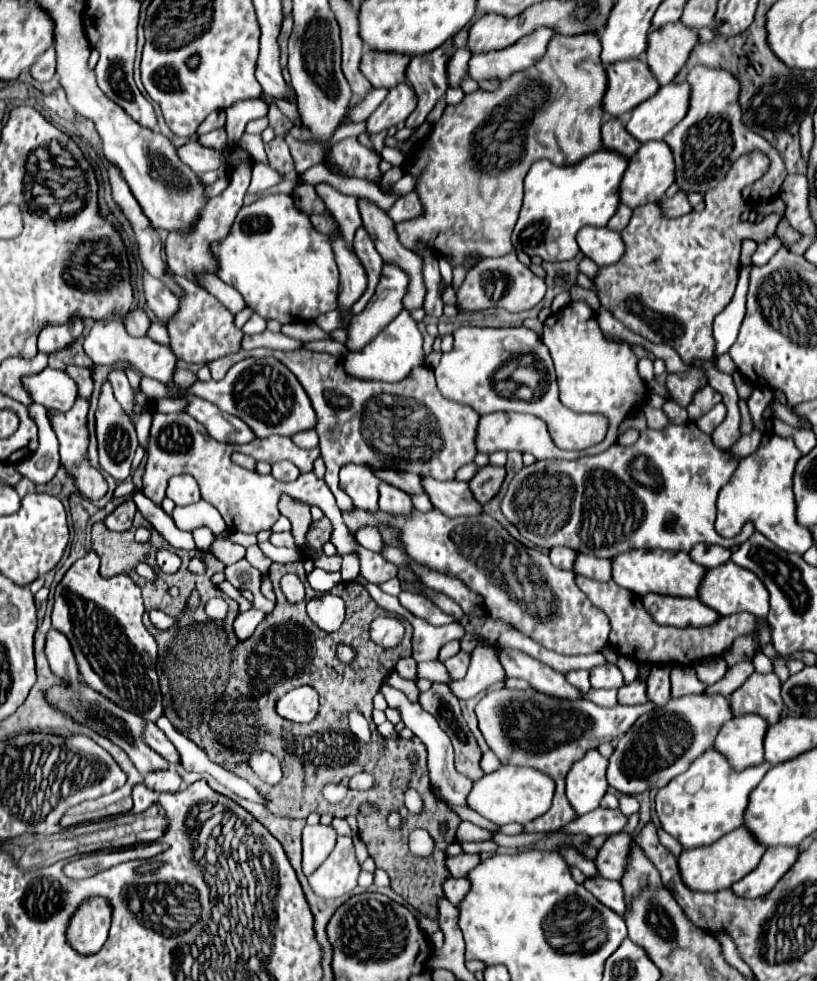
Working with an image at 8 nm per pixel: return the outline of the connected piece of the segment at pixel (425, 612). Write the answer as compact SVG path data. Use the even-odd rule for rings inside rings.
M408 593L408 599L400 599L402 607L406 607L410 613L414 613L416 617L424 619L424 621L430 621L432 625L446 625L450 621L454 621L454 617L446 615L444 611L440 611L432 601L428 601L426 597L422 595L414 595L414 593Z

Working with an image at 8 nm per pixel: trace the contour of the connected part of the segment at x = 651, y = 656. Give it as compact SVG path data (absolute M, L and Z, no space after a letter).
M576 575L578 587L586 593L586 597L592 601L594 607L606 613L610 619L612 631L610 631L610 645L624 657L634 659L636 663L680 663L680 665L692 665L692 661L698 659L708 659L708 657L718 657L724 655L734 639L744 637L744 635L758 635L758 651L762 651L768 643L772 643L770 635L770 625L766 619L758 619L756 615L750 613L734 613L728 617L722 617L718 623L710 627L686 627L686 629L674 629L674 627L660 627L650 613L644 609L642 599L616 585L614 581L610 583L600 583L594 579L586 579L582 575Z

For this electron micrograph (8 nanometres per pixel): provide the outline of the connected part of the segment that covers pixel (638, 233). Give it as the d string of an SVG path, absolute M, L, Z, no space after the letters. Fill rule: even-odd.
M754 151L750 155L742 155L728 171L726 179L718 183L718 187L706 193L706 209L702 213L688 213L680 219L666 219L658 211L656 203L648 203L646 207L636 207L628 227L620 233L624 241L624 255L614 265L602 267L596 275L598 297L600 303L630 331L654 341L666 343L674 347L680 359L686 365L694 361L714 361L714 337L712 337L712 321L714 317L730 303L734 295L734 287L738 283L740 273L740 243L742 239L756 239L756 235L772 235L780 215L768 215L758 225L742 223L740 213L744 211L744 199L740 195L742 187L754 183L758 177L766 173L768 159Z

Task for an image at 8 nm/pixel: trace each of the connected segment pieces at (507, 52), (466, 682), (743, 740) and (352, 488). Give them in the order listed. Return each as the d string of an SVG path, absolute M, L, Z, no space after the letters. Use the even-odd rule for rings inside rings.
M538 27L502 51L488 51L486 55L472 55L468 67L470 77L476 81L498 77L500 81L514 71L534 65L546 53L550 39L556 35L552 27Z
M478 645L472 651L472 663L464 679L452 681L450 687L458 699L470 699L480 691L490 689L492 685L506 681L506 673L502 663L498 663L498 655L488 645Z
M744 715L742 719L730 719L716 735L714 749L722 753L732 769L744 771L764 761L764 733L768 723L758 715Z
M346 463L340 469L340 487L352 497L354 505L358 508L377 511L378 509L378 485L382 481L374 475L370 467L358 467L354 463Z

